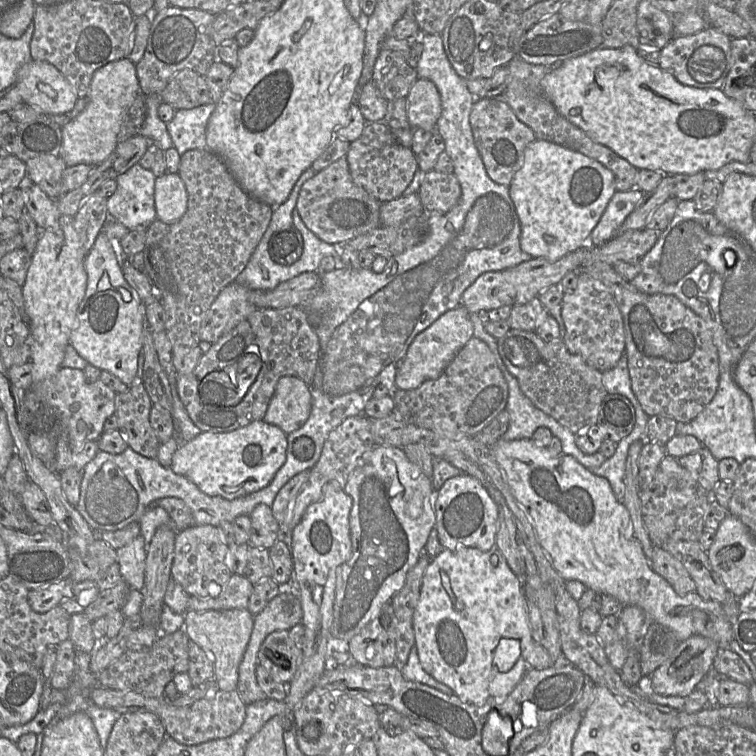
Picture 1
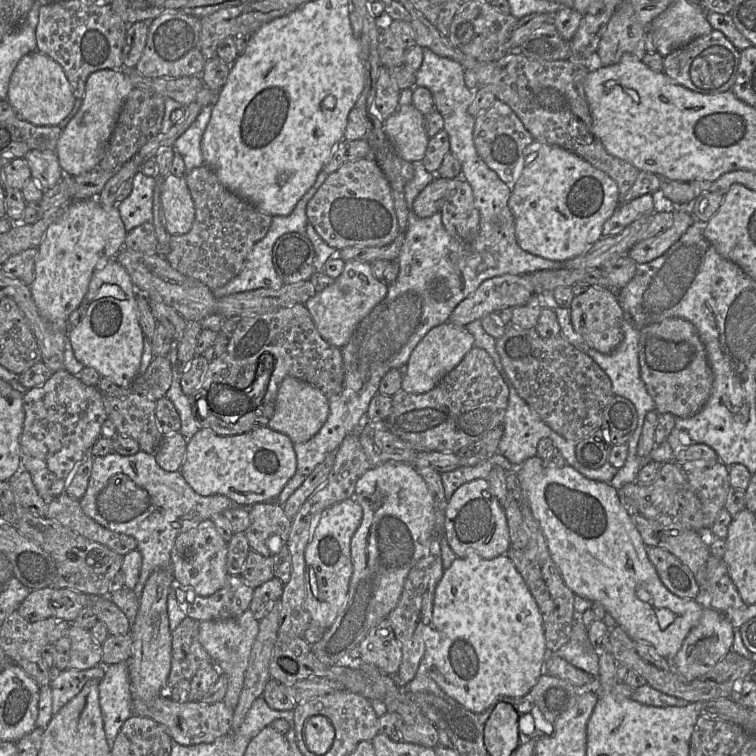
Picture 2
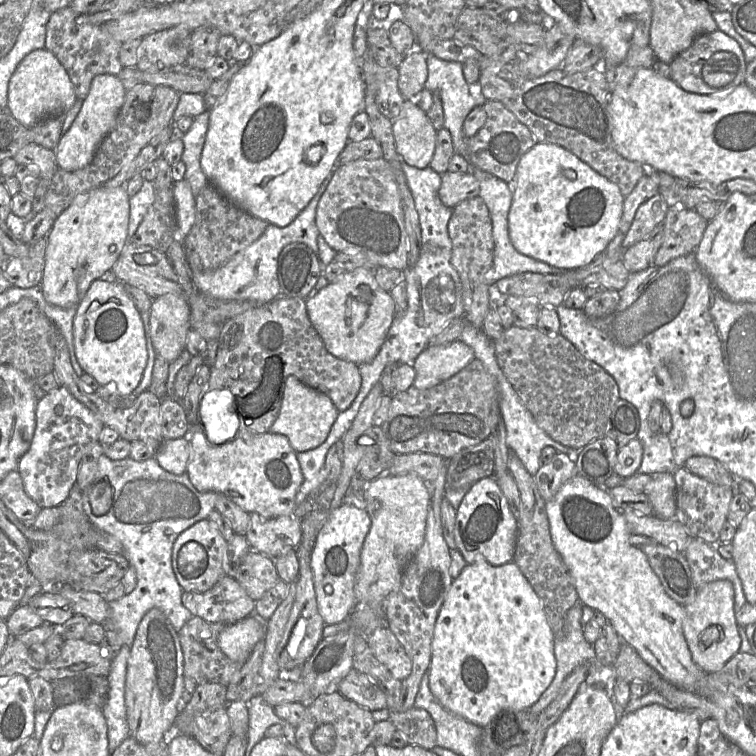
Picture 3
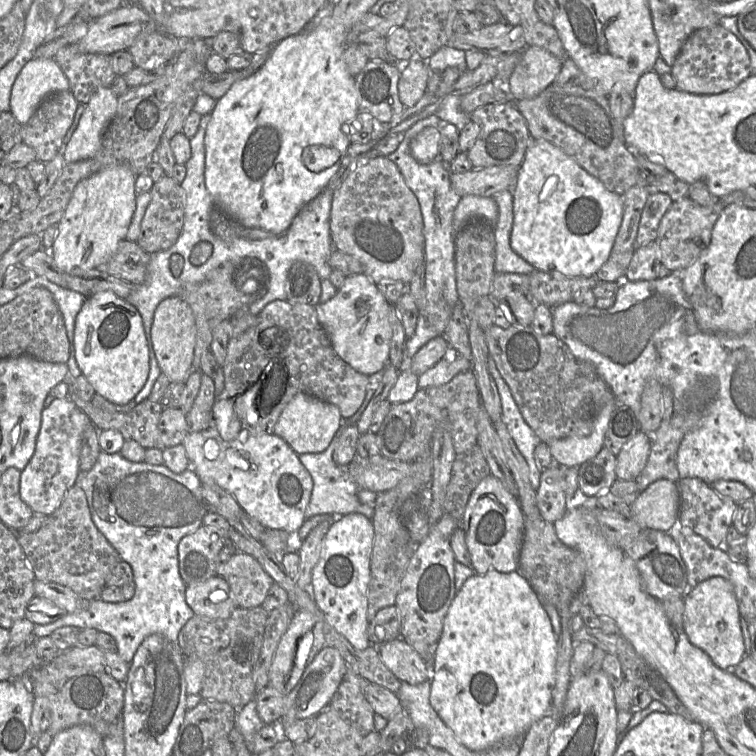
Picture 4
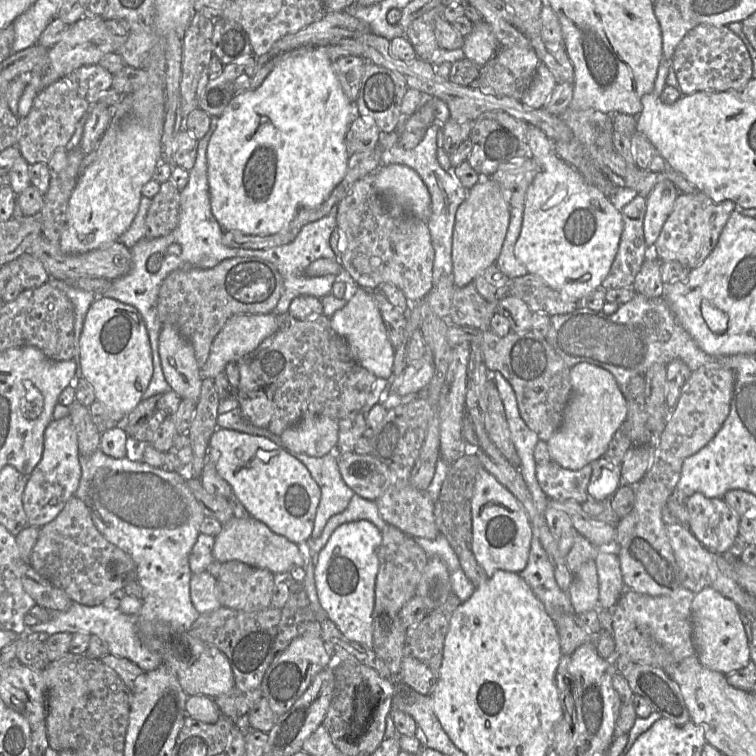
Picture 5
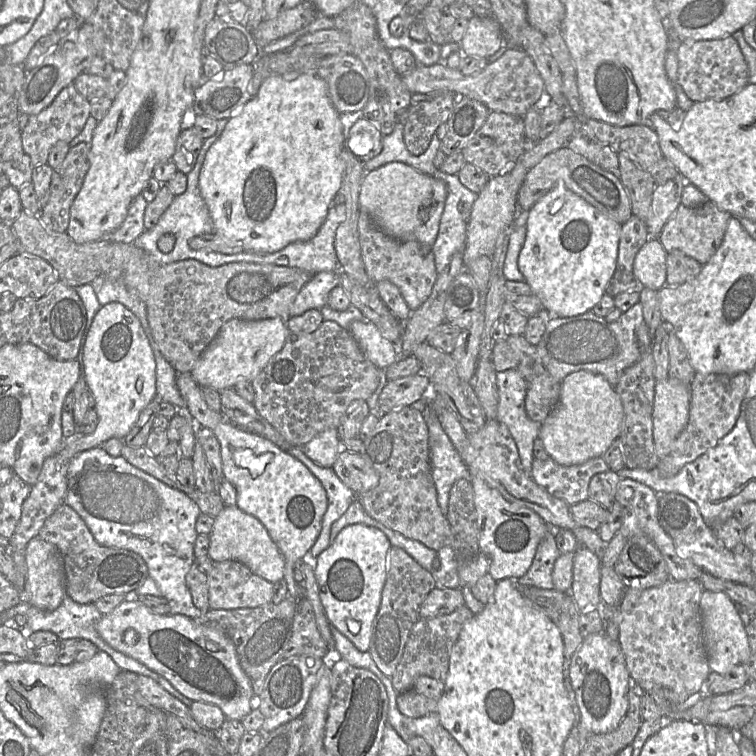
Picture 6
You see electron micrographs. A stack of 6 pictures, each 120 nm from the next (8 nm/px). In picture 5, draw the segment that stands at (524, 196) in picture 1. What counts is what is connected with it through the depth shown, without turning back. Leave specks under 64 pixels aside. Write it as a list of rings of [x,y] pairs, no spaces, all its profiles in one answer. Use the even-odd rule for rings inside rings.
[[[529,124],[527,137],[527,158],[534,159],[540,171],[526,191],[521,231],[514,246],[515,257],[529,273],[542,278],[561,295],[582,301],[601,287],[610,271],[623,231],[622,213],[601,191],[587,183],[577,170],[558,157],[553,148],[553,141],[544,131]]]

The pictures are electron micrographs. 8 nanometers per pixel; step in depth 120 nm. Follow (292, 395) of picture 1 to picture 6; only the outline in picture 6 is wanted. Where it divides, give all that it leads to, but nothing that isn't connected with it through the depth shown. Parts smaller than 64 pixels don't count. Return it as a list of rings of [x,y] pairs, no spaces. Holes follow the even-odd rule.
[[[338,428],[327,429],[301,447],[302,452],[321,467],[333,468],[340,453],[342,441]]]

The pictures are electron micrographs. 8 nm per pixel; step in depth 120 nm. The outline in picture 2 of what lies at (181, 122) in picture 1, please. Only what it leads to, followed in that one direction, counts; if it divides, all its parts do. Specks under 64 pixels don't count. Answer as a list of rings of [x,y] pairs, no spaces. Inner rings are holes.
[[[212,105],[204,107],[192,125],[175,141],[173,148],[182,156],[186,172],[204,164],[201,141],[212,113]]]

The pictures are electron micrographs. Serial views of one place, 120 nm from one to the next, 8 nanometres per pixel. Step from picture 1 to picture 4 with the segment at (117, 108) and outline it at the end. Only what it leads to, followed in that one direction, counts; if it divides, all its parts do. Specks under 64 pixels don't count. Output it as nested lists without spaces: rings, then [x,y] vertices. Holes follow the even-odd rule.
[[[100,87],[94,92],[63,150],[65,163],[85,160],[96,154],[102,136],[116,114],[117,106],[118,96],[110,87]]]

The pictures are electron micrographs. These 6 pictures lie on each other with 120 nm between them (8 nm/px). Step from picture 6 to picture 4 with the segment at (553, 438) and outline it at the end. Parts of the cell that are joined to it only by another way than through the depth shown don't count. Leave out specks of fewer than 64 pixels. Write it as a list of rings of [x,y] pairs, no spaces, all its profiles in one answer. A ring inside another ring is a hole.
[[[616,399],[608,401],[592,422],[592,431],[584,437],[566,437],[548,444],[553,462],[560,466],[579,467],[595,457],[604,447],[604,437],[611,414],[617,406]]]

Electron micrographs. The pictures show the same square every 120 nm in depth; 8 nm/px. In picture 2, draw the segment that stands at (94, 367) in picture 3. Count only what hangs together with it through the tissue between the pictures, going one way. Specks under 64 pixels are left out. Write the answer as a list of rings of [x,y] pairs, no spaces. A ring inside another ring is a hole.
[[[115,258],[108,259],[103,269],[96,269],[93,272],[84,299],[67,321],[67,337],[76,359],[84,367],[95,369],[101,377],[111,379],[120,387],[131,388],[133,381],[139,375],[144,334],[137,314],[137,289],[127,271]]]

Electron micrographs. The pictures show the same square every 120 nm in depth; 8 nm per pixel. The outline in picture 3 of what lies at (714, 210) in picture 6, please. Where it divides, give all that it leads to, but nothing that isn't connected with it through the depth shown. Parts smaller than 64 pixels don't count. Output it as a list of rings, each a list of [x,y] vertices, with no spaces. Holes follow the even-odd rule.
[[[669,207],[663,222],[663,242],[653,265],[661,267],[673,259],[695,253],[707,225],[708,221],[695,209]]]

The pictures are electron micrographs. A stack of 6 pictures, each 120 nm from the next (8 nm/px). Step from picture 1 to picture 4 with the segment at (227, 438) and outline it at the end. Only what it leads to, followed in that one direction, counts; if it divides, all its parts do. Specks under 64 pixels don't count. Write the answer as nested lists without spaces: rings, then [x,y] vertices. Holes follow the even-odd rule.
[[[211,426],[203,431],[188,433],[181,444],[201,483],[214,482],[219,485],[236,499],[243,511],[267,529],[298,532],[306,519],[305,510],[311,498],[313,480],[298,455],[282,438],[275,434],[249,434],[247,438],[237,435],[234,439],[225,440],[219,431]]]

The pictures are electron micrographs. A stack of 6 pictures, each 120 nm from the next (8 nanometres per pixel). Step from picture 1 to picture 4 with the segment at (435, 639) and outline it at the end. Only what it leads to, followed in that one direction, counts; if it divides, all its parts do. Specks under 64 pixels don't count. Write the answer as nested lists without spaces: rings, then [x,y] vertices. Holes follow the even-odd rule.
[[[490,567],[484,575],[474,574],[469,577],[459,590],[443,622],[434,661],[434,677],[430,688],[430,704],[442,721],[453,731],[457,740],[472,751],[485,751],[503,742],[513,742],[524,736],[537,721],[551,715],[552,693],[556,684],[556,658],[558,652],[558,636],[554,634],[551,620],[538,595],[518,570],[501,573]]]

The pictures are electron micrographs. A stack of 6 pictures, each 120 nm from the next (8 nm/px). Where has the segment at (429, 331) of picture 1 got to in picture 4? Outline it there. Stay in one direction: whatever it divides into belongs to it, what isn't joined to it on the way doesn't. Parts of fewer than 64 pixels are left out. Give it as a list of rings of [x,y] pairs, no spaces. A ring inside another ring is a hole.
[[[449,346],[441,360],[418,376],[418,387],[424,389],[441,386],[451,381],[459,373],[471,368],[471,361]]]

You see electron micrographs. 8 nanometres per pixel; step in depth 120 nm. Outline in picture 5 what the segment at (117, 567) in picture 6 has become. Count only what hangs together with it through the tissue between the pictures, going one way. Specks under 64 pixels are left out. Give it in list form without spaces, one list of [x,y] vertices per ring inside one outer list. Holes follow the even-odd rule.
[[[71,497],[49,523],[39,529],[33,546],[30,565],[47,578],[57,588],[63,590],[73,602],[87,606],[102,604],[103,600],[132,580],[136,580],[136,566],[129,554],[110,543],[95,527],[86,504],[76,497]]]

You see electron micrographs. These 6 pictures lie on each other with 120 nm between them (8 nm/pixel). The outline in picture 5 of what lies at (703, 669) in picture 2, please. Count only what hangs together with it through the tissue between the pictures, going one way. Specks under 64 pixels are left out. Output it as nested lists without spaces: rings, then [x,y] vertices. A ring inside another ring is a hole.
[[[705,587],[695,594],[691,604],[692,638],[696,655],[701,664],[722,674],[747,665],[750,648],[738,606],[712,587]]]

